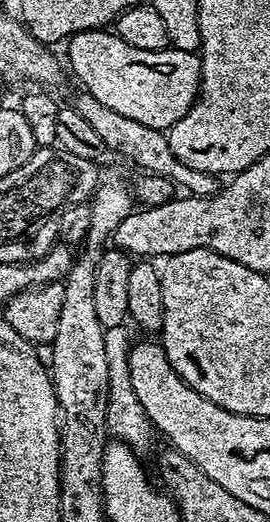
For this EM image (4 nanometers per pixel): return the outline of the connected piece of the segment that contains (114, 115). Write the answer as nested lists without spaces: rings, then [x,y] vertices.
[[[78,92],[75,107],[91,127],[95,127],[98,135],[103,135],[103,143],[108,152],[122,153],[129,161],[134,161],[146,174],[154,173],[172,181],[178,190],[184,191],[190,197],[213,197],[221,190],[223,181],[216,173],[195,171],[195,167],[187,167],[187,163],[173,154],[168,136],[162,130],[143,127],[143,123],[135,123],[135,119],[127,119],[127,115],[119,115],[119,111],[111,111],[99,103],[91,94]]]

